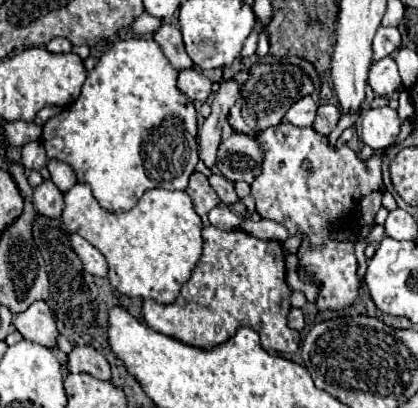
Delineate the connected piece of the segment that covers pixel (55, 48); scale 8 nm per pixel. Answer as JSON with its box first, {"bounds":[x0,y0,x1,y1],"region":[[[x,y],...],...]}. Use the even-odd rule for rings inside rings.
{"bounds":[46,38,72,54],"region":[[[52,38],[52,40],[46,44],[46,48],[48,48],[50,52],[60,54],[60,52],[70,52],[70,50],[72,50],[72,44],[70,44],[70,40],[66,40],[66,38]]]}

